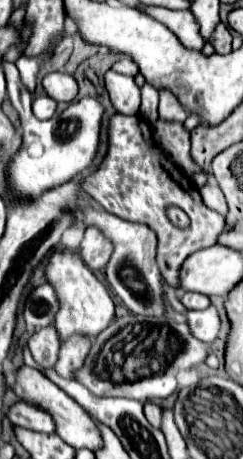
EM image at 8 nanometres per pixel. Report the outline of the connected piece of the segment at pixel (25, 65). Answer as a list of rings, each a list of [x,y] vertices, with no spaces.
[[[18,57],[16,59],[16,67],[18,67],[18,71],[20,71],[20,75],[22,75],[22,81],[24,81],[24,85],[26,85],[26,89],[32,93],[34,91],[34,85],[36,85],[36,75],[38,75],[38,71],[40,71],[40,67],[46,63],[48,59],[44,59],[44,57],[40,57],[40,59],[30,59],[30,57]]]

